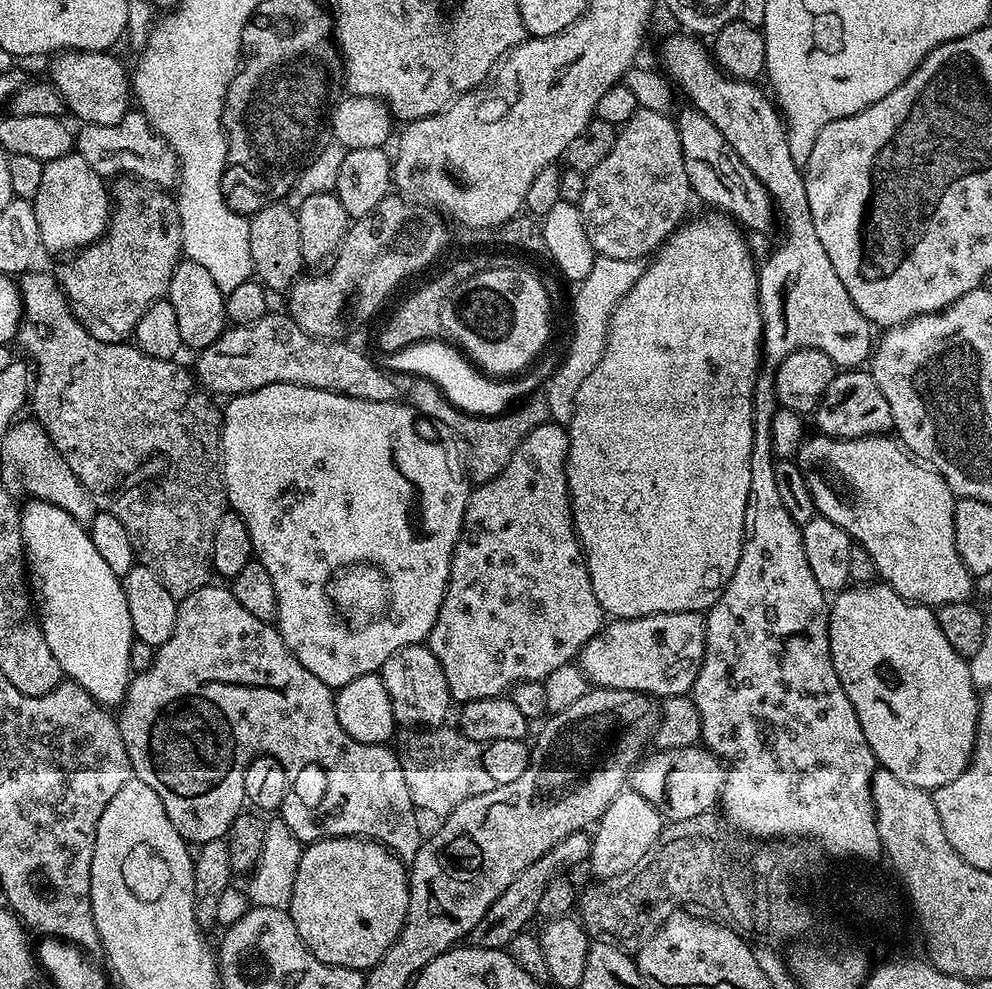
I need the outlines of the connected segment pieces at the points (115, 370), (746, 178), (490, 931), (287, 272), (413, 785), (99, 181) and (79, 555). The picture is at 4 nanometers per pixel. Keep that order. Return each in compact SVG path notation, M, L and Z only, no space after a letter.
M29 270L19 277L18 287L20 289L20 303L24 306L24 315L20 322L18 333L18 344L24 347L23 355L34 365L34 379L30 384L30 412L31 415L46 430L50 442L62 454L66 466L74 470L78 482L90 490L94 498L97 509L102 512L114 514L122 526L126 526L126 534L130 534L132 549L136 552L136 559L144 564L170 590L170 594L177 598L189 596L194 590L204 588L213 579L212 571L212 547L214 546L214 530L218 530L218 522L226 511L226 493L221 469L218 467L218 460L212 457L212 448L219 445L222 431L222 412L219 407L212 405L213 397L207 391L198 387L193 373L184 368L179 368L176 360L163 360L162 358L150 358L135 343L125 342L122 344L107 344L98 338L94 338L92 333L81 324L80 320L73 312L68 297L64 295L64 290L60 286L59 279L48 272L36 272Z
M685 106L680 116L675 117L675 121L678 138L682 142L682 158L686 162L688 185L692 187L693 193L697 197L700 195L708 203L709 209L731 216L745 229L766 231L772 224L772 216L774 220L772 195L762 182L758 182L758 178L754 178L746 162L738 158L730 142L722 138L718 126L714 126L710 118L706 118L697 108L691 106Z
M587 831L575 832L562 842L558 842L558 846L550 849L545 856L538 858L538 862L526 866L526 870L522 870L522 874L518 874L518 878L514 878L514 882L510 882L510 886L506 886L506 890L502 890L498 898L494 898L494 906L490 906L486 914L482 914L482 922L478 922L478 926L474 926L472 931L471 943L477 948L507 949L508 943L518 933L525 931L532 919L537 919L538 902L542 902L542 894L548 883L557 879L563 873L560 872L563 868L572 868L583 860L585 863L589 859L591 850L591 835Z
M284 202L267 204L262 210L251 213L248 225L250 258L255 279L259 280L269 293L287 293L306 268L302 258L302 241L298 239L296 208Z
M448 727L413 731L416 733L398 752L413 804L417 809L433 812L437 818L449 816L466 798L478 798L478 794L486 794L494 786L484 765L481 745L466 738L459 727Z
M69 154L62 158L54 158L45 163L44 169L42 170L42 183L38 185L38 194L36 195L36 199L32 201L32 209L38 218L38 230L40 231L40 242L43 251L46 250L48 252L68 252L64 254L76 254L79 253L80 249L87 248L90 244L95 244L96 241L99 240L105 232L107 232L108 221L110 219L110 188L109 185L107 188L104 184L107 183L105 183L102 177L97 174L94 169L91 168L78 154Z
M32 498L27 502L29 504L23 505L20 514L20 533L24 539L26 576L38 605L38 619L46 634L46 646L50 646L50 654L58 658L58 666L67 679L82 686L82 690L90 693L99 704L119 706L124 703L128 681L134 675L131 668L134 637L121 577L115 576L110 566L106 566L94 542L90 542L87 527L80 521L45 500Z

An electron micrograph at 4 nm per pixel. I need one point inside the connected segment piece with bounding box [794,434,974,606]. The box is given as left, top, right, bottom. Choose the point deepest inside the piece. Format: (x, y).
(900, 511)

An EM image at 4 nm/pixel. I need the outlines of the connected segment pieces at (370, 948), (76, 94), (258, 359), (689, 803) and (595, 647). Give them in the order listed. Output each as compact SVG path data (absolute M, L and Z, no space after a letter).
M332 836L328 840L315 840L301 851L298 874L294 874L294 894L287 911L291 912L294 926L298 926L298 934L314 958L324 964L367 970L384 957L386 950L398 938L409 906L410 890L405 861L399 860L377 840Z
M57 52L51 57L51 83L64 100L65 109L80 119L81 125L114 126L130 110L130 72L118 57L107 52Z
M270 310L258 318L258 322L225 327L224 333L209 348L199 349L197 356L200 357L194 367L199 387L223 398L240 396L243 392L253 392L271 384L293 384L340 392L343 396L370 402L401 399L402 388L377 361L376 365L370 357L351 348L348 342L320 340L306 334L291 316L280 312Z
M703 746L662 748L649 751L632 769L630 788L653 804L665 821L671 822L713 811L719 805L725 775L724 761Z
M663 612L629 620L613 619L605 623L590 642L580 649L578 663L595 687L634 690L653 698L667 698L691 693L698 670L702 666L706 646L705 617L698 612Z

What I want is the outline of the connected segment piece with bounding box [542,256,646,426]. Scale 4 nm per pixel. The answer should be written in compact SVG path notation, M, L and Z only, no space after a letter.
M597 256L594 264L590 266L590 274L586 274L586 278L575 285L576 297L572 300L572 341L568 344L564 361L553 367L542 388L549 417L555 423L565 426L571 424L578 390L582 390L582 382L586 382L586 378L594 374L594 366L598 366L604 353L612 312L616 309L617 302L630 290L630 286L638 282L645 267L644 260Z

